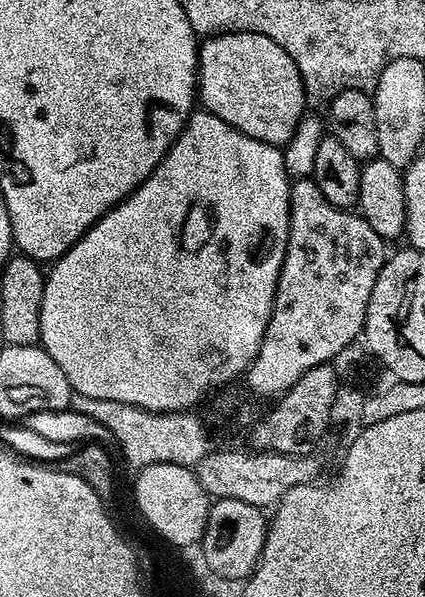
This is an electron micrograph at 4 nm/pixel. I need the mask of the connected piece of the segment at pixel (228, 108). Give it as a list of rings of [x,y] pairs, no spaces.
[[[229,31],[222,35],[212,35],[202,40],[199,48],[199,82],[197,95],[208,112],[221,121],[233,125],[241,133],[257,141],[265,141],[280,149],[287,146],[299,122],[308,114],[307,87],[303,74],[297,69],[293,57],[269,37],[248,31]]]

